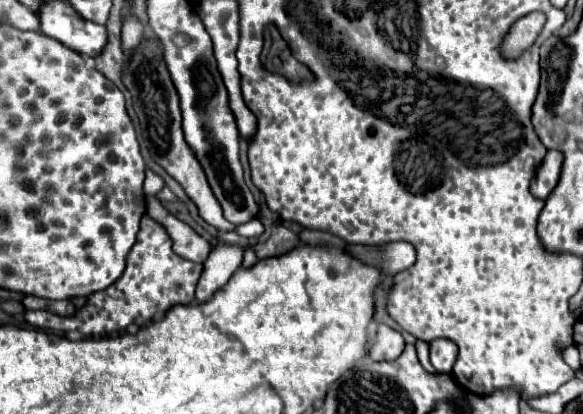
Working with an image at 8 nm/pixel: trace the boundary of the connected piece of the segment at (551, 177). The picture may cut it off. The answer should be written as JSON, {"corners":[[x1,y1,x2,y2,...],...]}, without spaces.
{"corners":[[547,151,543,163,537,169,535,179,531,181,531,193,537,199,547,199,549,193,555,189,561,173,561,163,563,163,561,151]]}

